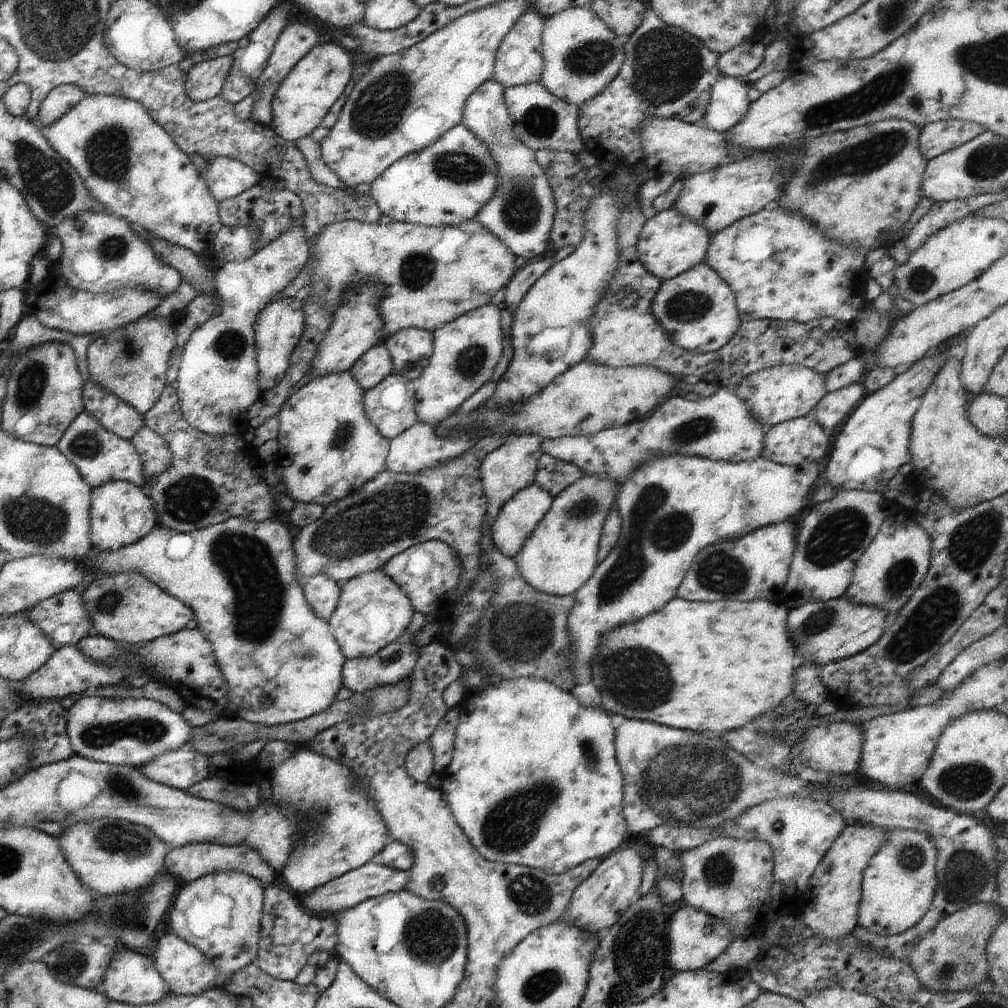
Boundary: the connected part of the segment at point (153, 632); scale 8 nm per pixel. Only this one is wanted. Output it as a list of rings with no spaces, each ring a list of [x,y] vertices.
[[[116,573],[96,576],[82,592],[84,608],[99,634],[120,644],[138,645],[183,628],[196,628],[194,611],[183,601],[162,590],[143,574]]]

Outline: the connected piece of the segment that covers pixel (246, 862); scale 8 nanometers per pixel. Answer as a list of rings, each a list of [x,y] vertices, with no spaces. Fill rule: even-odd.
[[[190,843],[171,848],[166,853],[164,866],[166,873],[174,876],[174,878],[180,878],[180,880],[184,880],[187,883],[219,870],[233,870],[249,874],[252,878],[260,880],[267,887],[272,884],[276,875],[270,866],[268,866],[268,863],[258,854],[258,851],[251,849],[248,845],[224,846],[216,843]]]

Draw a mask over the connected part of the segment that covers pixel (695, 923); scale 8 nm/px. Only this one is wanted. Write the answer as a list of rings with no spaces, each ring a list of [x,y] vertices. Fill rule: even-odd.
[[[688,904],[671,915],[666,934],[669,942],[668,962],[678,971],[691,971],[705,967],[721,952],[724,952],[727,944],[738,936],[733,929],[726,926],[723,920]]]

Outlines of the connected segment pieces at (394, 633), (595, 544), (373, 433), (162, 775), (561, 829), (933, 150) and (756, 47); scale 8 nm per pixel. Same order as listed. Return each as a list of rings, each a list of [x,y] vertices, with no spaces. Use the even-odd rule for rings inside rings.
[[[382,568],[359,574],[341,583],[340,588],[338,604],[328,620],[328,628],[347,659],[374,656],[381,648],[408,632],[415,610],[408,595],[384,574]]]
[[[585,475],[578,482],[572,483],[562,490],[559,495],[553,497],[550,510],[526,539],[518,556],[515,556],[522,578],[530,586],[549,595],[565,597],[573,595],[581,586],[584,586],[585,582],[588,582],[597,567],[597,552],[602,534],[602,525],[608,511],[615,504],[617,489],[618,485],[609,479],[597,479]]]
[[[340,371],[310,382],[290,395],[278,413],[279,450],[274,461],[282,467],[283,484],[296,503],[314,503],[323,507],[346,498],[364,483],[384,470],[390,439],[376,430],[368,420],[364,408],[364,390],[350,371]]]
[[[180,748],[153,758],[139,771],[150,780],[185,791],[208,778],[210,766],[213,765],[207,755]]]
[[[536,677],[494,681],[492,685],[484,685],[482,690],[476,698],[466,697],[459,705],[460,716],[455,730],[452,762],[442,773],[439,786],[444,800],[450,805],[455,821],[478,854],[495,863],[524,865],[553,875],[570,870],[588,859],[601,860],[616,852],[618,848],[623,848],[624,842],[629,836],[627,822],[623,815],[624,777],[616,760],[615,728],[611,715],[599,707],[583,707],[570,691],[560,690],[547,680]],[[550,842],[562,842],[564,846],[564,854],[552,862],[543,855],[546,844],[550,844]]]
[[[950,119],[921,127],[919,151],[929,161],[938,155],[966,144],[985,131],[978,123]]]
[[[758,39],[746,41],[719,55],[717,65],[726,77],[746,80],[747,74],[761,65],[764,54],[765,46]]]

